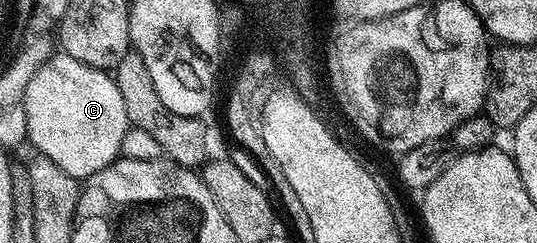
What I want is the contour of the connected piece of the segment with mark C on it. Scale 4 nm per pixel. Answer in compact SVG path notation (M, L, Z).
M67 55L49 56L40 65L28 83L24 106L26 107L26 127L28 141L37 150L39 156L49 157L66 175L77 179L87 179L102 171L107 165L120 157L122 135L129 129L126 103L122 103L122 91L118 91L115 76L105 70L86 67L86 63L78 63L78 59Z

